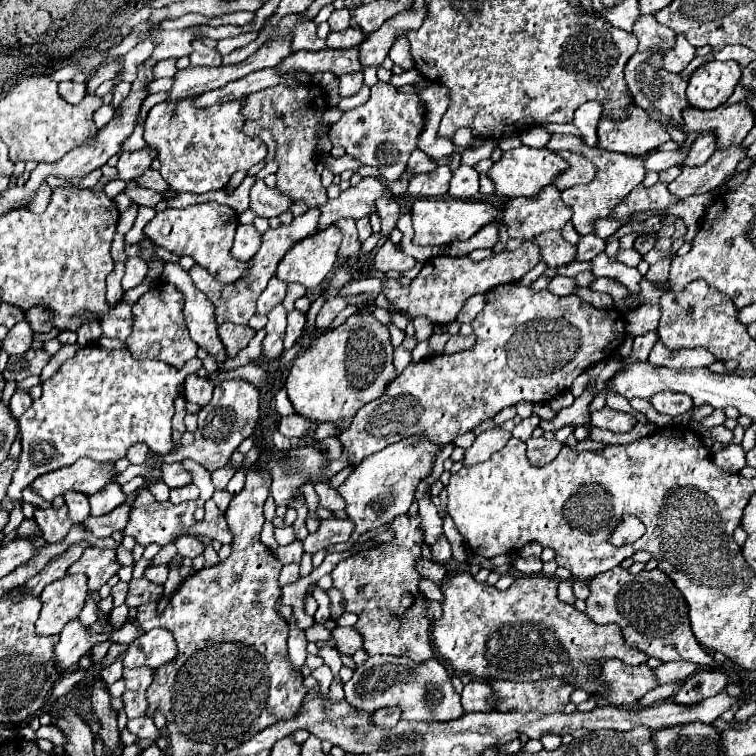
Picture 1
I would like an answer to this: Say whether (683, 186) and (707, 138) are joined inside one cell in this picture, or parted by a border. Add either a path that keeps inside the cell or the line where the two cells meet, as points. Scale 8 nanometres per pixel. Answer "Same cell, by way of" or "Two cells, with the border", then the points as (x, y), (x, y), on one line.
Two cells, with the border (682, 167), (694, 168), (697, 166), (702, 166), (716, 152), (716, 149)

